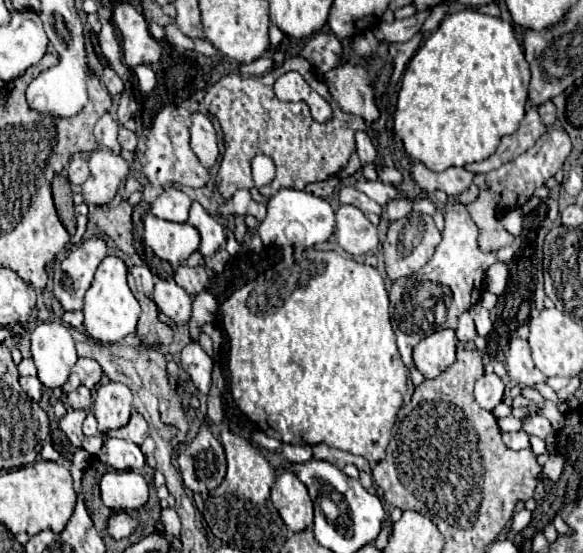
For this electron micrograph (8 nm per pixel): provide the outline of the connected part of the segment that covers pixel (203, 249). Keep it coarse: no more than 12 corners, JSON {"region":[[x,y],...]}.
{"region":[[197,201],[189,223],[201,235],[199,253],[209,259],[225,243],[221,223]]}

